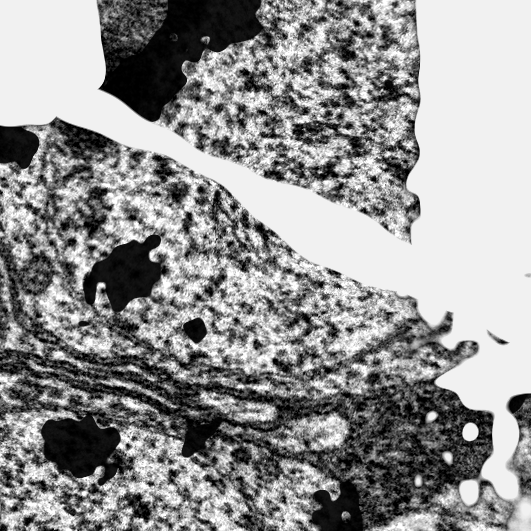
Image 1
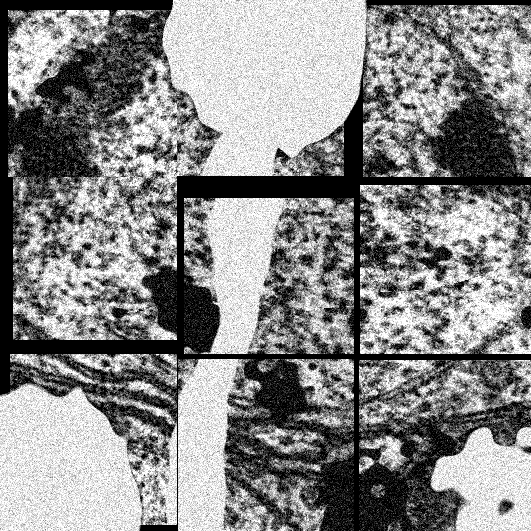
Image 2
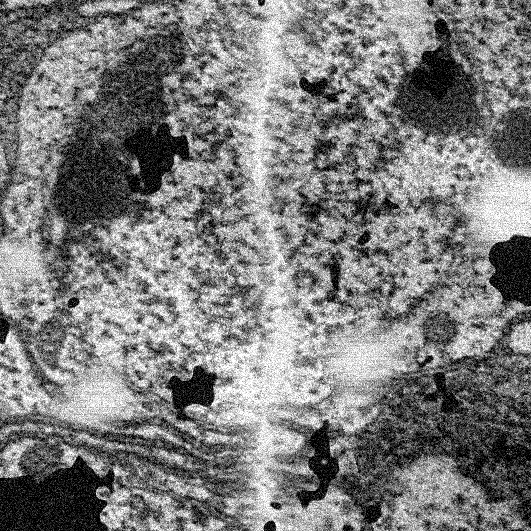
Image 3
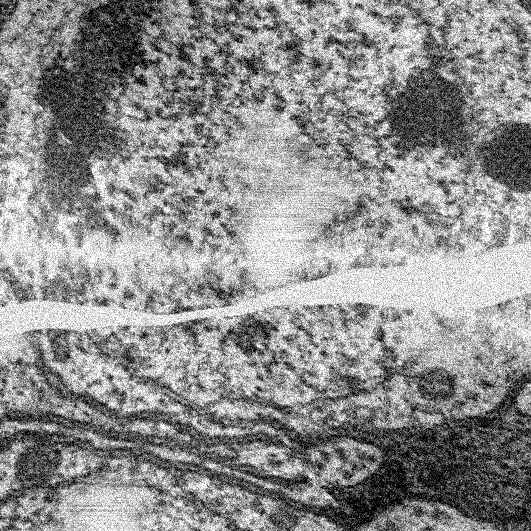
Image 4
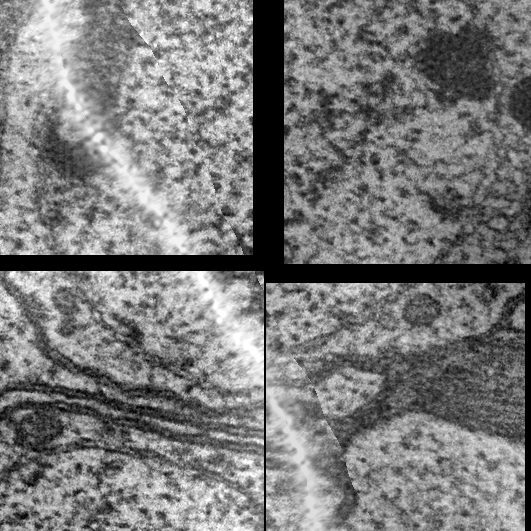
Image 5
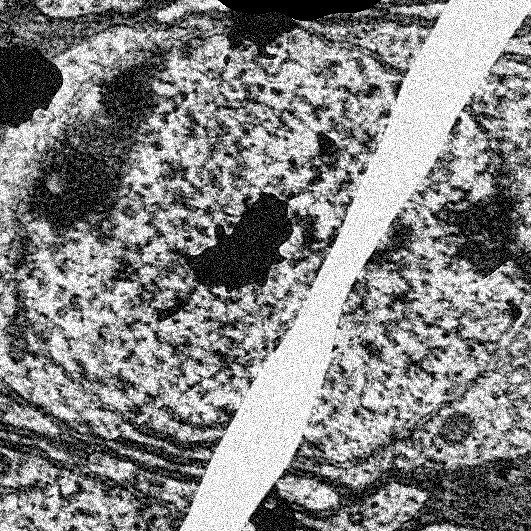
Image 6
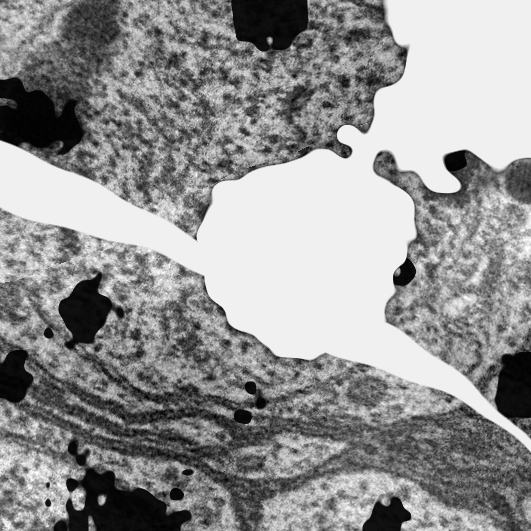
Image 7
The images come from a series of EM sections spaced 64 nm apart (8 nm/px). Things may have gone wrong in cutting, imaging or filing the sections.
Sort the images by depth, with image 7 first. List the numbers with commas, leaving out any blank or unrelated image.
7, 6, 5, 4, 3, 2, 1

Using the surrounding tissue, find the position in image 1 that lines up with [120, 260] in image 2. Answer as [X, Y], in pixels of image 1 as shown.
[166, 236]

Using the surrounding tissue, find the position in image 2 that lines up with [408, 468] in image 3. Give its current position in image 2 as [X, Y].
[444, 511]

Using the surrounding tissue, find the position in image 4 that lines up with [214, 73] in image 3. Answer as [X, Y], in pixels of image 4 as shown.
[207, 66]

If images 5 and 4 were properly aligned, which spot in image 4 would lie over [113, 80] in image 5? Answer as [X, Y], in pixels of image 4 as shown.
[107, 95]

